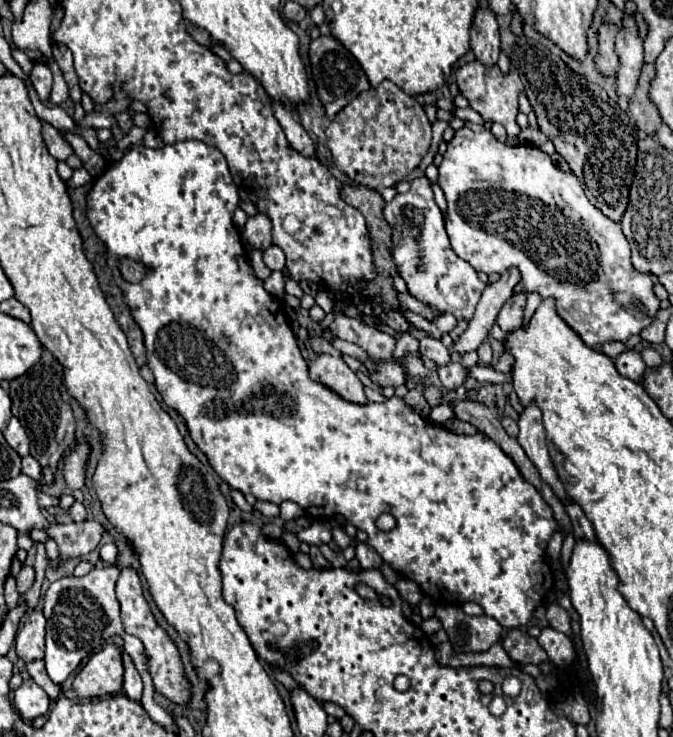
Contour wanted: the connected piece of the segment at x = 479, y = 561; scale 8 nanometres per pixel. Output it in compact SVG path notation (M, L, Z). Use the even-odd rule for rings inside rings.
M186 140L176 144L166 144L162 148L146 148L140 144L130 146L124 152L124 158L118 162L112 162L106 166L104 174L98 176L86 194L86 208L88 208L88 220L96 232L96 236L106 244L108 248L108 268L112 270L112 276L122 290L124 302L132 310L132 318L140 326L144 334L144 346L148 356L148 366L154 372L156 378L156 390L160 392L162 400L172 406L184 420L190 430L192 440L198 444L198 448L208 456L212 468L226 480L232 488L240 490L242 494L254 494L258 500L268 500L274 504L280 504L284 500L292 500L300 504L312 518L324 520L334 516L336 512L342 514L350 524L364 530L368 534L368 544L376 548L376 552L384 558L386 564L390 564L398 574L412 578L420 584L420 588L432 596L436 602L448 602L448 604L462 604L466 600L472 600L484 608L484 614L496 618L502 628L518 628L524 626L532 612L538 608L546 592L552 588L552 576L546 572L544 562L544 550L550 540L550 536L556 532L556 520L552 518L552 510L548 510L548 504L540 498L538 490L522 478L514 462L496 446L488 436L474 434L474 436L460 436L450 430L444 430L440 426L432 426L428 420L424 420L418 412L414 412L410 406L404 404L402 398L390 398L388 402L376 404L352 404L342 400L338 394L328 390L326 386L310 380L308 376L308 364L300 354L296 336L282 312L280 300L272 294L268 294L262 286L262 280L254 276L252 266L248 264L246 250L240 240L240 232L236 230L232 222L232 214L238 206L238 188L230 176L228 164L224 162L224 156L218 150L212 150L212 146L204 146L204 142ZM126 256L130 260L142 262L152 268L152 272L138 284L130 284L122 278L118 270L118 258ZM222 336L230 336L232 342L222 342ZM380 514L392 514L396 518L396 528L390 532L382 532L376 528L376 518Z

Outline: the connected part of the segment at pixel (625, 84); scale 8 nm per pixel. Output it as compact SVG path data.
M632 2L626 4L626 18L624 18L624 30L618 32L616 38L616 52L620 56L620 72L616 78L618 84L618 94L622 98L630 98L636 86L636 80L642 70L642 60L644 60L644 50L642 50L642 38L638 38L636 24L632 20L632 14L636 12L636 6Z

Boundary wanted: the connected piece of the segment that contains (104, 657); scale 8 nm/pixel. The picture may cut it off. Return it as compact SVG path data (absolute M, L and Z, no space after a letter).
M110 644L96 652L88 664L76 674L72 682L72 690L78 698L98 698L110 696L122 690L124 666L120 658L120 648Z

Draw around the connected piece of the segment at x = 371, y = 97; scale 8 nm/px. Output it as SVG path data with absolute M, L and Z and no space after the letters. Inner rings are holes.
M382 82L378 88L364 90L364 94L358 94L346 108L342 108L336 114L336 118L330 122L330 126L326 128L326 138L328 138L328 148L332 152L332 160L338 170L342 170L350 180L366 188L382 190L382 188L398 184L412 170L418 168L420 160L430 150L432 130L430 130L428 116L424 114L422 106L412 96L404 94L392 82Z

